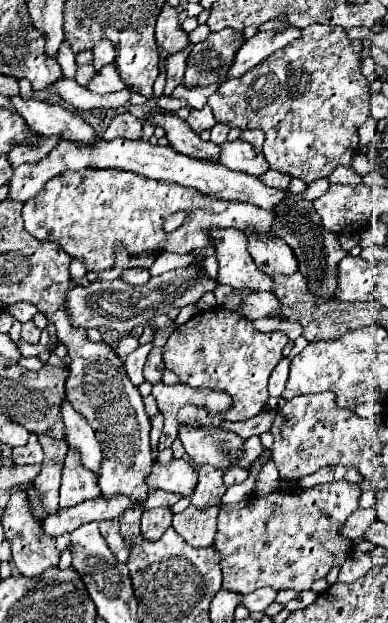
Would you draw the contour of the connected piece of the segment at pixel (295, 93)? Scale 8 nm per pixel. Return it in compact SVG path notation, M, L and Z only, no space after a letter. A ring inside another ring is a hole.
M310 24L300 30L302 36L274 52L266 62L260 62L240 78L224 82L210 98L208 106L218 122L228 126L260 128L266 134L264 156L272 170L314 182L326 178L338 164L348 166L358 152L358 128L370 118L370 84L360 72L362 40L350 40L344 28Z

